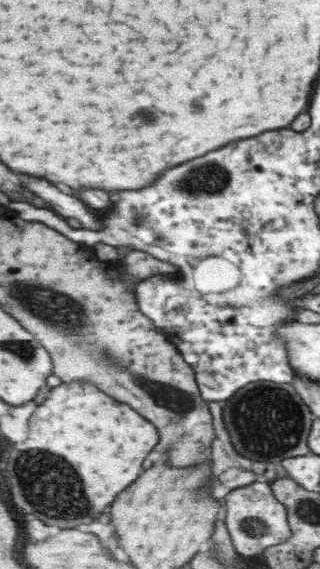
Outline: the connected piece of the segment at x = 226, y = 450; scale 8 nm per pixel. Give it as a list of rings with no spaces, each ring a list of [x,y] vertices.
[[[213,401],[209,405],[211,407],[211,416],[213,417],[213,429],[215,429],[215,439],[211,443],[213,445],[211,469],[213,469],[212,475],[219,476],[227,469],[239,467],[234,461],[234,456],[236,454],[239,457],[240,454],[233,449],[232,442],[229,441],[231,436],[227,429],[224,429],[221,420],[223,419],[223,409],[221,409],[217,401]]]

